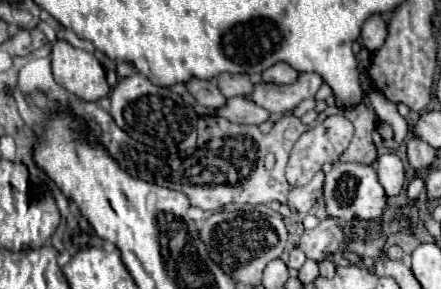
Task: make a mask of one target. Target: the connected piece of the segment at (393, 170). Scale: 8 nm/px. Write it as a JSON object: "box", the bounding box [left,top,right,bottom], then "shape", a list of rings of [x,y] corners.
{"box":[376,152,404,196],"shape":[[[384,152],[376,160],[376,170],[378,170],[378,180],[386,190],[386,196],[398,196],[400,190],[404,188],[404,164],[394,152]]]}

